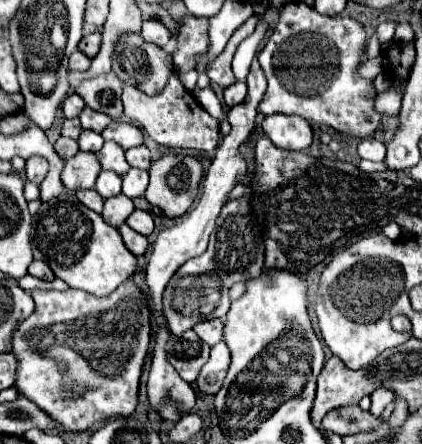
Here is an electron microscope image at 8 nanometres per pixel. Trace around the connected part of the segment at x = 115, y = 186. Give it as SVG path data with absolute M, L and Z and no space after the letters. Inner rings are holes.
M100 172L98 180L96 180L96 192L102 196L102 198L110 198L110 196L116 196L122 192L122 178L114 172Z

